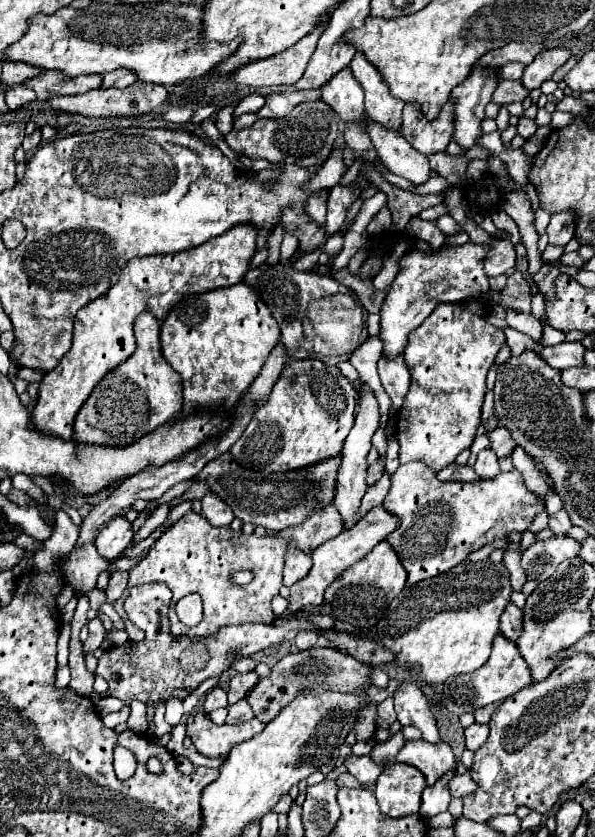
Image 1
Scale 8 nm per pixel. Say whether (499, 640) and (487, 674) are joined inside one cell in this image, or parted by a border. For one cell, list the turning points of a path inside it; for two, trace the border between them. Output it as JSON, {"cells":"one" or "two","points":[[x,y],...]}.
{"cells":"one","points":[[497,659]]}

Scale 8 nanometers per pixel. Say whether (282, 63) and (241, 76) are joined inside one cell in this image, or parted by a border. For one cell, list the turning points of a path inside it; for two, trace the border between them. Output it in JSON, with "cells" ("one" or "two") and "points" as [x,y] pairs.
{"cells":"one","points":[[263,74]]}

